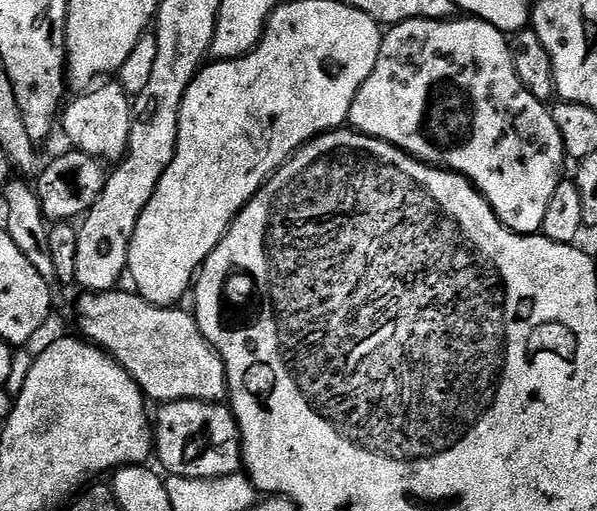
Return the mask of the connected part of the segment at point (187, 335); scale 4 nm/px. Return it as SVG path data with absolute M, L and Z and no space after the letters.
M113 289L110 291L81 294L81 299L76 303L76 319L84 329L84 332L82 332L83 336L87 340L103 347L112 358L119 361L132 375L132 380L140 386L140 390L144 392L145 396L147 396L149 400L156 399L155 402L157 404L178 401L179 399L197 399L198 401L206 401L207 403L223 400L228 393L228 377L227 371L224 368L224 362L220 354L209 345L206 337L200 332L200 327L196 323L195 318L193 318L191 314L177 310L175 306L159 307L150 301L146 301L142 296L133 293L131 290L128 290L129 292L120 290L121 289Z

